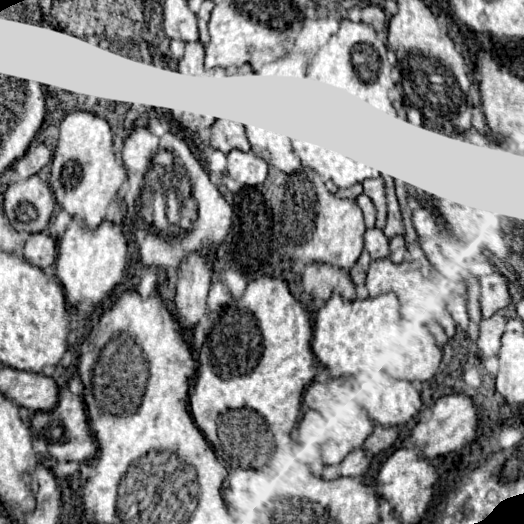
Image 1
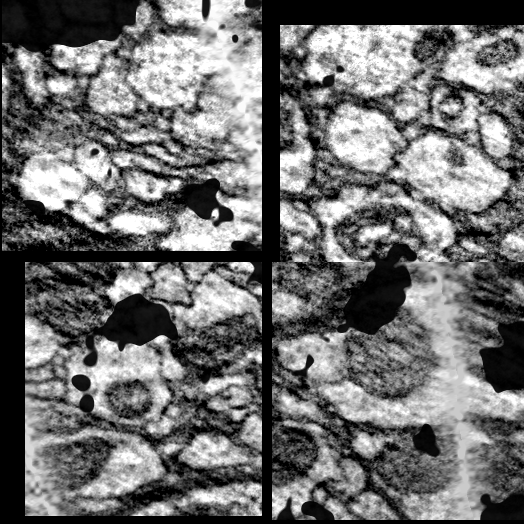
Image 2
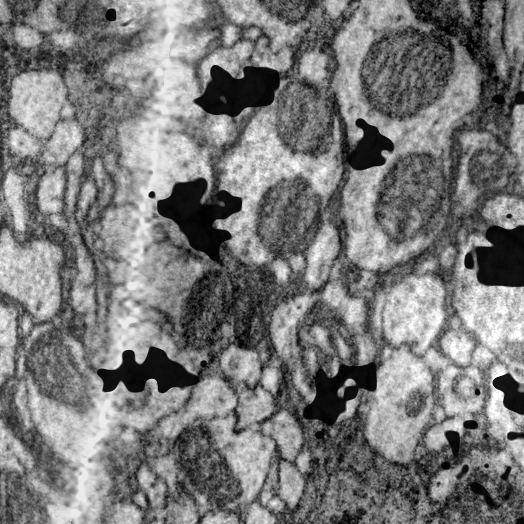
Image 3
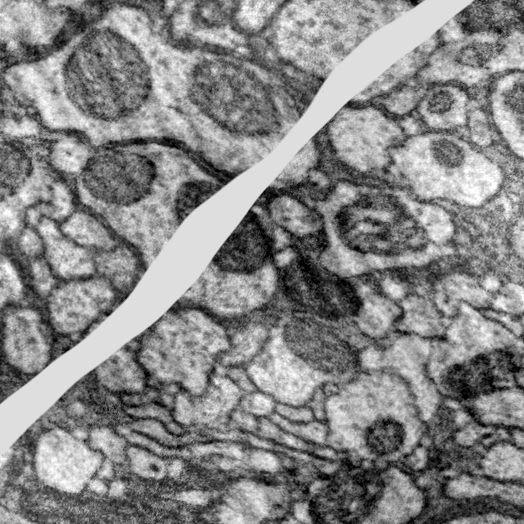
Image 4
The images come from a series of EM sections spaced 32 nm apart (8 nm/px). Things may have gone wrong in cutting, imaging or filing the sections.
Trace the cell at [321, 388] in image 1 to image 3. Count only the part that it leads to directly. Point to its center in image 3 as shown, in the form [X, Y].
[218, 128]

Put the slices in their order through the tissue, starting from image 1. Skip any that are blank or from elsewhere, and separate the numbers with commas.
1, 4, 3, 2

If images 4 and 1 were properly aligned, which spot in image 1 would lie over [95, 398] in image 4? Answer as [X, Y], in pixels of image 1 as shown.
[455, 365]

